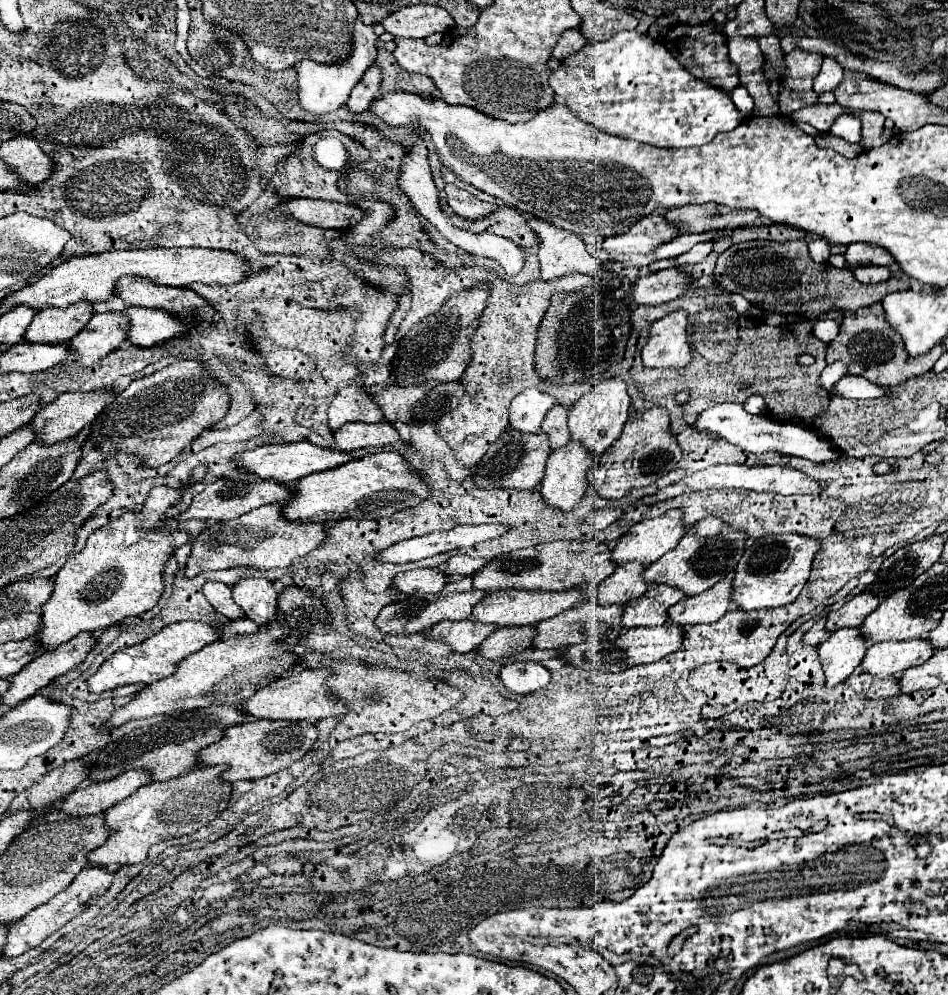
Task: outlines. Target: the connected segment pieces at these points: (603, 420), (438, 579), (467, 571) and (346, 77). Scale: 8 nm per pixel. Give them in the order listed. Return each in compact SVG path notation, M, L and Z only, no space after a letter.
M622 380L600 382L570 408L568 412L570 438L582 442L582 446L594 458L600 458L614 444L614 440L620 438L628 416L630 416L630 396L626 394L626 384Z
M438 568L408 570L392 578L392 586L402 594L428 594L428 592L436 594L444 588L446 582L448 582L446 574L438 572Z
M456 554L442 566L442 572L446 572L450 580L454 580L454 578L464 578L464 576L474 574L484 564L486 564L486 560L482 560L482 558L470 558L470 556Z
M360 18L354 22L354 52L342 64L316 64L312 60L304 60L296 66L298 72L298 98L300 106L312 114L330 114L346 104L350 90L358 84L362 74L376 62L376 34L372 26L362 24Z

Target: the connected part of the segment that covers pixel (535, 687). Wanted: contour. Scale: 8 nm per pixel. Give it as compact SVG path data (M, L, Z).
M512 662L500 670L500 680L514 694L534 694L550 684L550 672L536 662Z

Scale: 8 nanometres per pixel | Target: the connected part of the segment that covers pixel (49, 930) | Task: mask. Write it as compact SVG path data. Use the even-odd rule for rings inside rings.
M86 866L78 874L78 878L74 878L74 882L62 894L58 894L58 898L52 898L50 902L34 908L30 914L26 914L26 918L22 918L22 922L14 922L8 928L8 940L6 940L2 956L14 958L14 956L20 956L20 954L28 952L30 948L40 946L40 942L44 938L48 938L50 934L54 934L56 930L60 930L68 920L72 920L74 916L78 916L80 912L84 912L98 896L102 896L102 892L106 892L106 888L112 884L112 878L114 878L114 874L106 872L100 866Z

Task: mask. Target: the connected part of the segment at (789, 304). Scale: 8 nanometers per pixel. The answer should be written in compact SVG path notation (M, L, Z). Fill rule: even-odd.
M750 240L730 246L716 260L712 278L728 292L742 294L752 306L764 312L796 314L798 318L816 320L820 314L838 310L842 314L872 306L886 298L886 294L904 290L906 286L898 278L890 278L882 284L862 284L848 268L834 268L828 262L816 264L808 256L806 240L770 242Z

